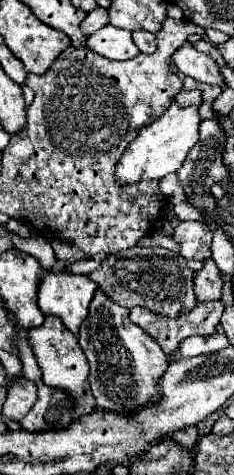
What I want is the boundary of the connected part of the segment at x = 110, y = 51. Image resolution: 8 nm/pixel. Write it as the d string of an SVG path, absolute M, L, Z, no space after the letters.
M112 24L100 28L88 38L88 48L108 60L130 60L140 54L132 42L132 32L116 28Z

